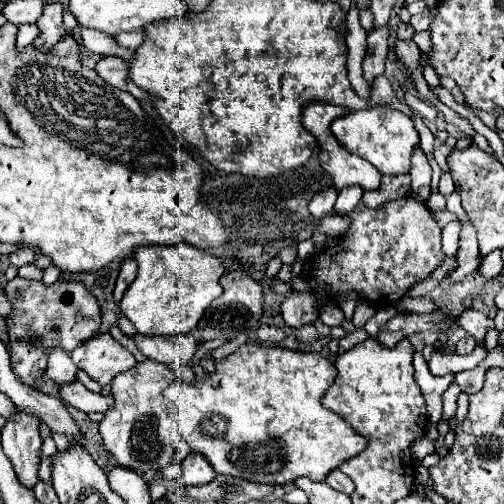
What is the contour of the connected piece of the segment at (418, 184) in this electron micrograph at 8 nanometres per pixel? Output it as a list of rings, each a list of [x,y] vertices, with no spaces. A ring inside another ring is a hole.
[[[418,148],[418,150],[414,152],[410,176],[412,176],[412,190],[410,190],[410,196],[414,196],[416,200],[424,202],[424,200],[430,196],[432,168],[430,168],[430,164],[428,164],[428,160],[426,160],[422,148]]]

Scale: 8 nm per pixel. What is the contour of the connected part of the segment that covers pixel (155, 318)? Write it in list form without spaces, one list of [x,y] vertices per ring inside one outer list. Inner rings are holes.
[[[192,244],[140,246],[136,262],[138,276],[120,300],[120,308],[140,334],[188,334],[196,328],[210,302],[222,294],[220,276],[226,270],[222,260]]]

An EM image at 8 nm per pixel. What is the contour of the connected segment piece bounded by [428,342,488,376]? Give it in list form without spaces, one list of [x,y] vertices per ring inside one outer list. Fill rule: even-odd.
[[[484,342],[478,344],[478,348],[470,356],[458,356],[458,354],[432,354],[432,360],[428,362],[428,368],[434,376],[444,376],[444,374],[456,374],[462,370],[476,368],[484,358],[488,350]]]

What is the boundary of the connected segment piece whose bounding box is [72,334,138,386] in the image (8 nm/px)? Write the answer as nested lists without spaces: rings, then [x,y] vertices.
[[[110,334],[90,338],[72,352],[72,360],[78,368],[86,370],[90,378],[106,386],[116,374],[134,368],[138,362],[130,350],[120,346]]]

